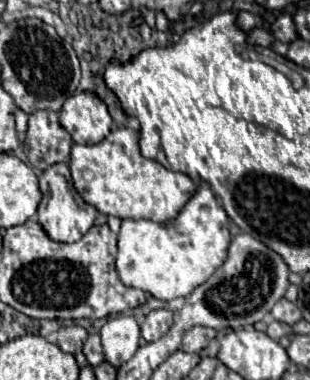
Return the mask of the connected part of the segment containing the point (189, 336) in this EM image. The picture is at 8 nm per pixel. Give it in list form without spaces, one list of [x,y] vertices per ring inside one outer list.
[[[193,327],[183,335],[183,351],[185,353],[199,353],[203,351],[211,339],[215,339],[215,331],[209,327]]]

